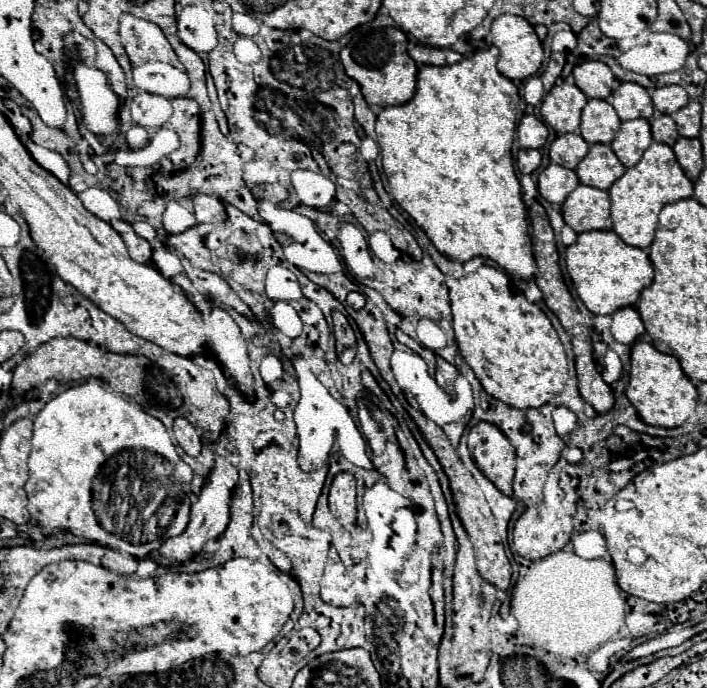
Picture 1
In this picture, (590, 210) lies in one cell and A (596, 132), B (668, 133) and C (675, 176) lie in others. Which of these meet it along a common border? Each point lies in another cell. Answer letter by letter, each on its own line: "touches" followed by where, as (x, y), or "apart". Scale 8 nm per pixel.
A: apart
B: apart
C: touches (610, 209)

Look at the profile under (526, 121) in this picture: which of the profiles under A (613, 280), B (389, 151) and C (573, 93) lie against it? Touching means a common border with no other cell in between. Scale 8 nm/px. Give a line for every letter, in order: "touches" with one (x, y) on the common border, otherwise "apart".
A: apart
B: touches (515, 128)
C: touches (543, 121)

